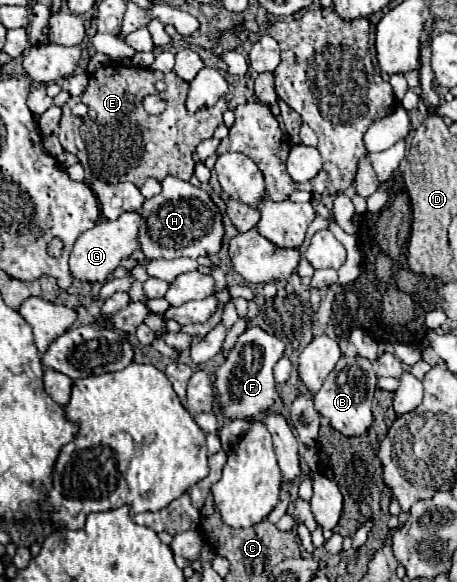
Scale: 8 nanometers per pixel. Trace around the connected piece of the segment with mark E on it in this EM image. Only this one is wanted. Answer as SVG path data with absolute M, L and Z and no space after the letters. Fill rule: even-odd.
M124 64L102 66L90 74L88 86L80 96L80 100L88 106L88 114L84 118L74 118L66 106L62 108L58 134L60 144L64 150L78 156L88 180L96 178L108 184L132 182L138 188L148 178L156 178L158 182L162 182L166 176L190 180L194 174L192 154L196 146L214 134L216 126L223 122L228 105L221 98L210 108L188 112L186 94L188 82L178 78L174 72L162 74L150 68ZM162 76L168 82L168 90L162 96L168 108L162 114L148 114L142 106L142 100L154 92L152 84Z

